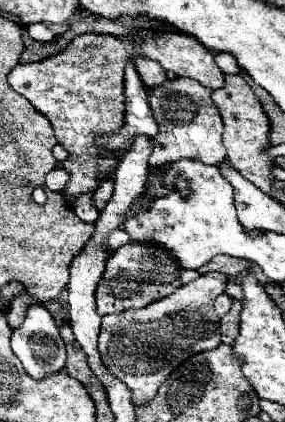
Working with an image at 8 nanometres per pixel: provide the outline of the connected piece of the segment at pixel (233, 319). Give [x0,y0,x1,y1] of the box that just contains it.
[221,300,241,346]

